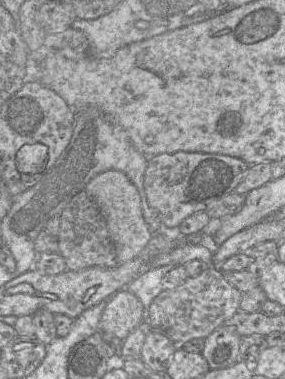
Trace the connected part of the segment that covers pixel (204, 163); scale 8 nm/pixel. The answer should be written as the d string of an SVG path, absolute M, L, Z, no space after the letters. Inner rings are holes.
M177 151L148 158L144 190L148 204L161 216L165 227L177 229L190 215L205 211L223 196L234 192L249 165L228 155Z

